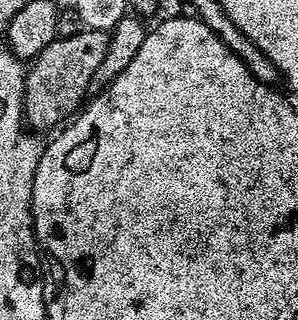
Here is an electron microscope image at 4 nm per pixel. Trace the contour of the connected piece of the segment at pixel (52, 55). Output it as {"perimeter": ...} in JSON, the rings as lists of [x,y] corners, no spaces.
{"perimeter":[[[88,28],[71,37],[59,36],[51,44],[44,46],[43,52],[33,59],[26,70],[22,109],[25,123],[31,129],[57,129],[83,107],[90,79],[92,74],[96,74],[96,66],[100,66],[100,61],[104,58],[104,50],[108,50],[109,41],[107,33]]]}

